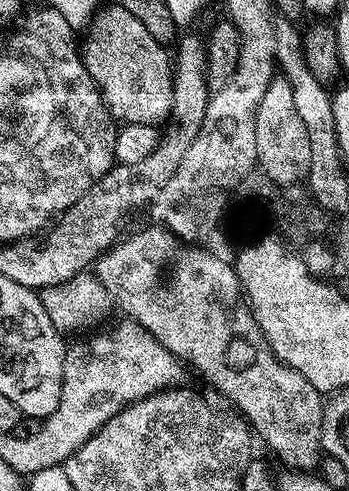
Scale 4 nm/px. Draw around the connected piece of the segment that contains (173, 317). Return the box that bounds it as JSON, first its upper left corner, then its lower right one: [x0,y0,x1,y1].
[94,226,326,472]

